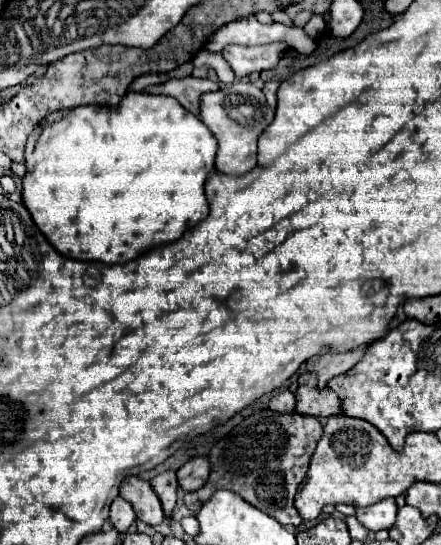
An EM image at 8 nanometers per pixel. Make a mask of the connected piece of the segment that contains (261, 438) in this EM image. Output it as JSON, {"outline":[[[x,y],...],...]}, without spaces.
{"outline":[[[270,409],[256,411],[212,447],[208,455],[212,467],[210,479],[200,491],[186,493],[186,507],[198,513],[210,495],[218,489],[230,489],[250,501],[250,505],[272,515],[278,523],[294,527],[300,525],[302,517],[294,507],[294,495],[308,471],[310,457],[320,437],[322,425],[316,417],[300,413],[274,413]]]}

